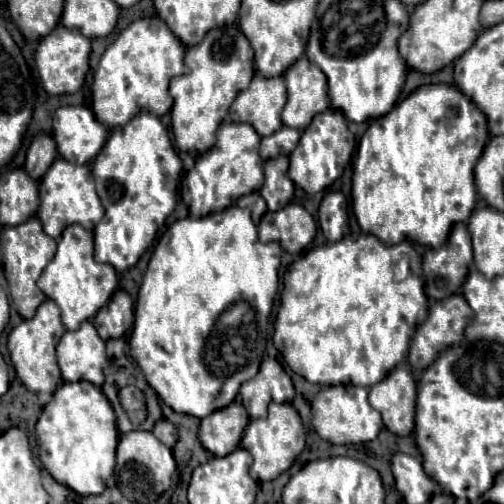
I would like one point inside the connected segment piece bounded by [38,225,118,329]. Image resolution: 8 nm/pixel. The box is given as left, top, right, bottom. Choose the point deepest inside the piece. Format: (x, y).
(73, 280)

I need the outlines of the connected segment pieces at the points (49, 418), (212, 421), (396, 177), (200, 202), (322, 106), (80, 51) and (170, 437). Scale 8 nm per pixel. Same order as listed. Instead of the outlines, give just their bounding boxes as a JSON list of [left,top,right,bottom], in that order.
[[35,381,118,497],[200,401,250,457],[352,85,486,247],[181,123,264,217],[282,57,328,131],[34,25,90,95],[152,419,178,447]]

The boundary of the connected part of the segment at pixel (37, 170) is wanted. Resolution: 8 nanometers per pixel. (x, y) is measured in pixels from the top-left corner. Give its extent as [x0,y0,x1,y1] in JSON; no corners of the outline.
[24,135,56,181]

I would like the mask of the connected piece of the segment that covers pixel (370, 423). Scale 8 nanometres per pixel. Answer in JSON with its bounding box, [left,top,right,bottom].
[312,385,382,445]

